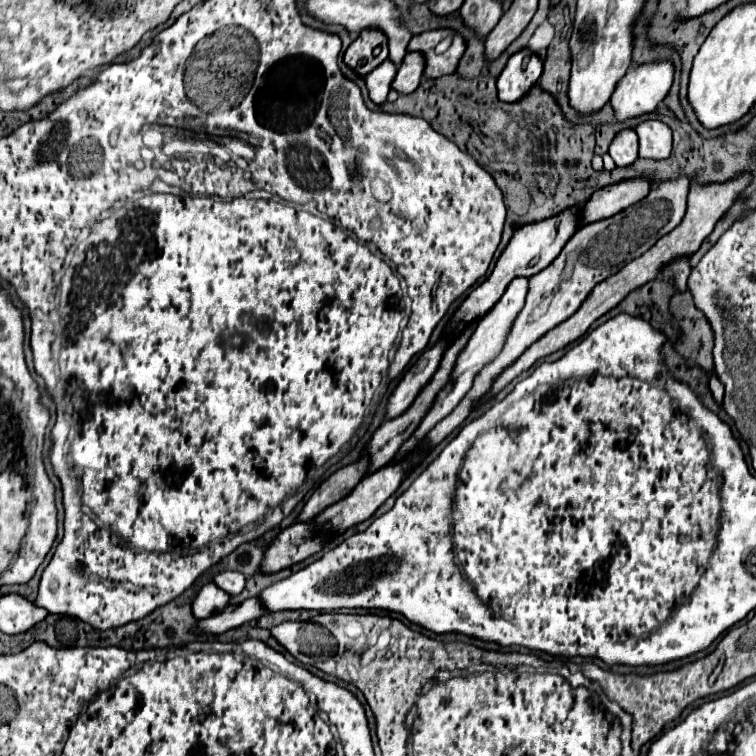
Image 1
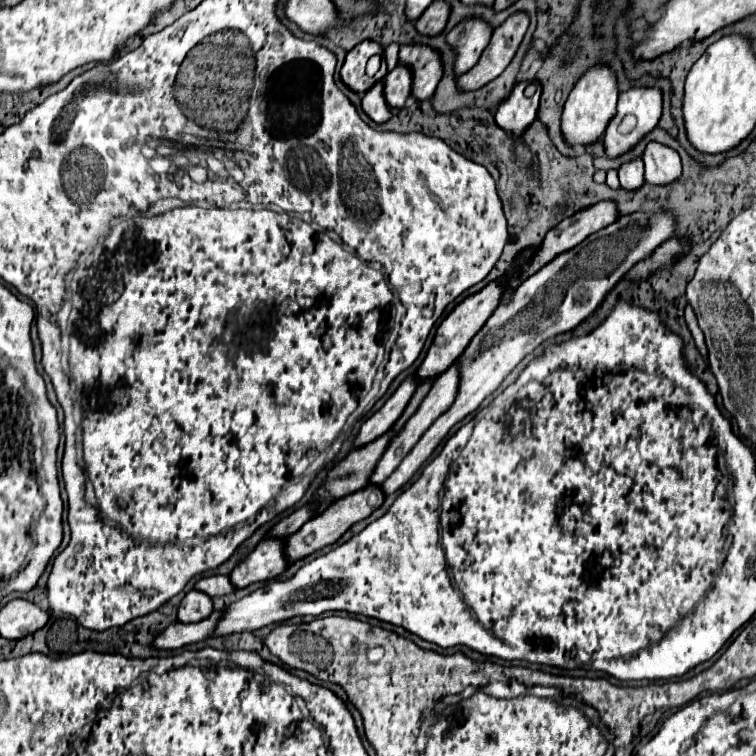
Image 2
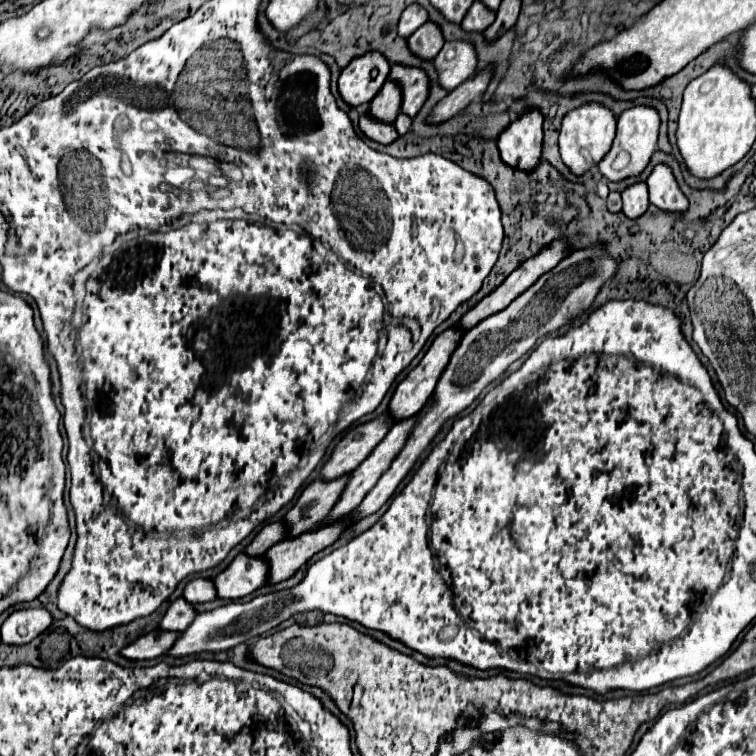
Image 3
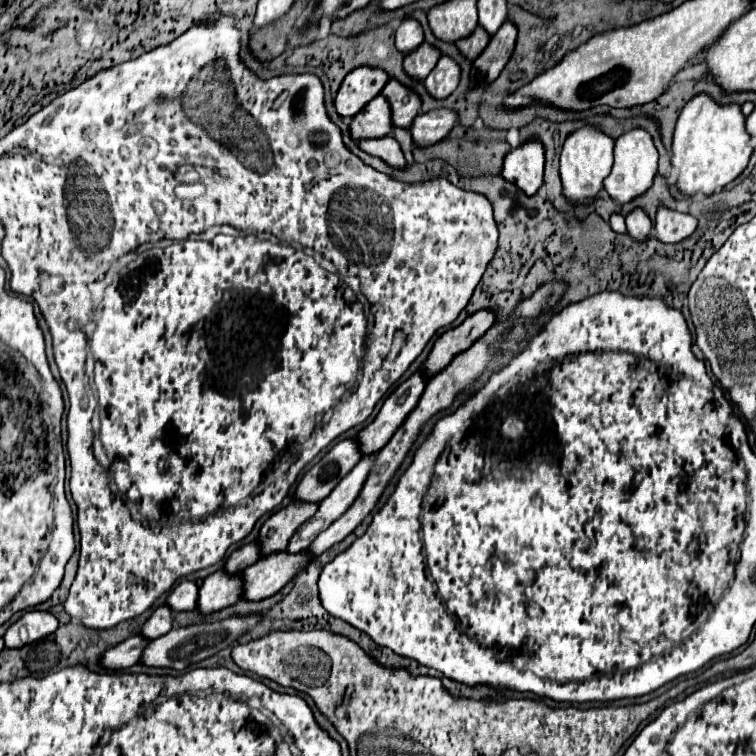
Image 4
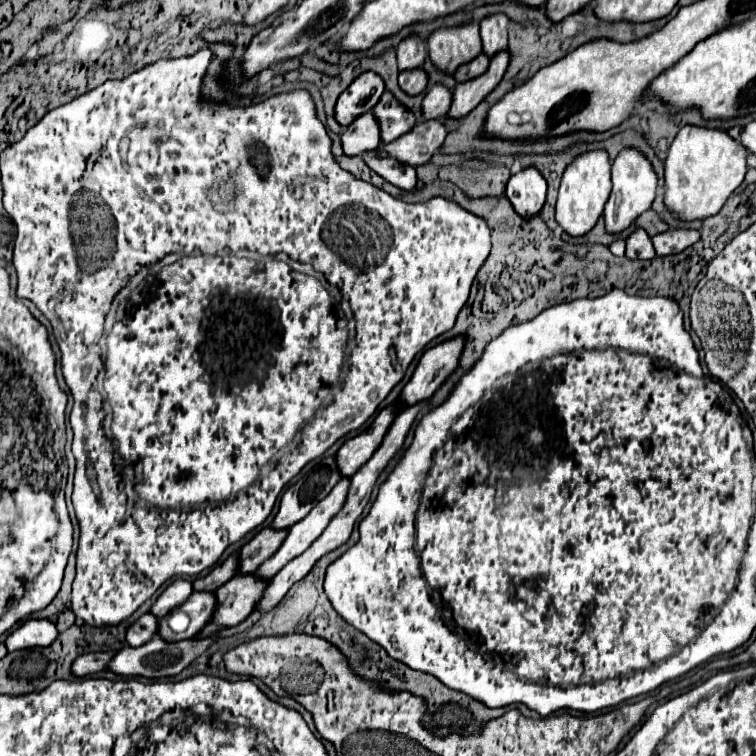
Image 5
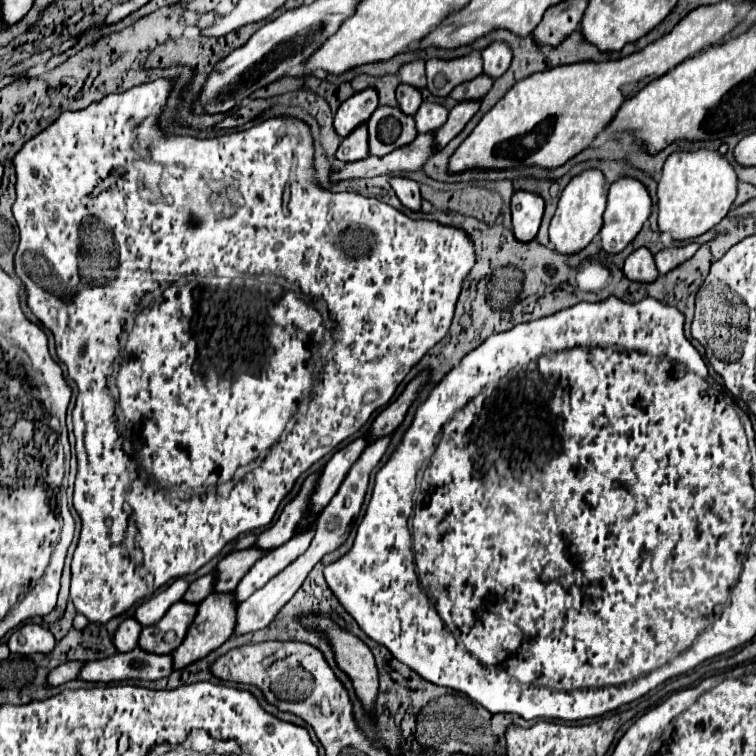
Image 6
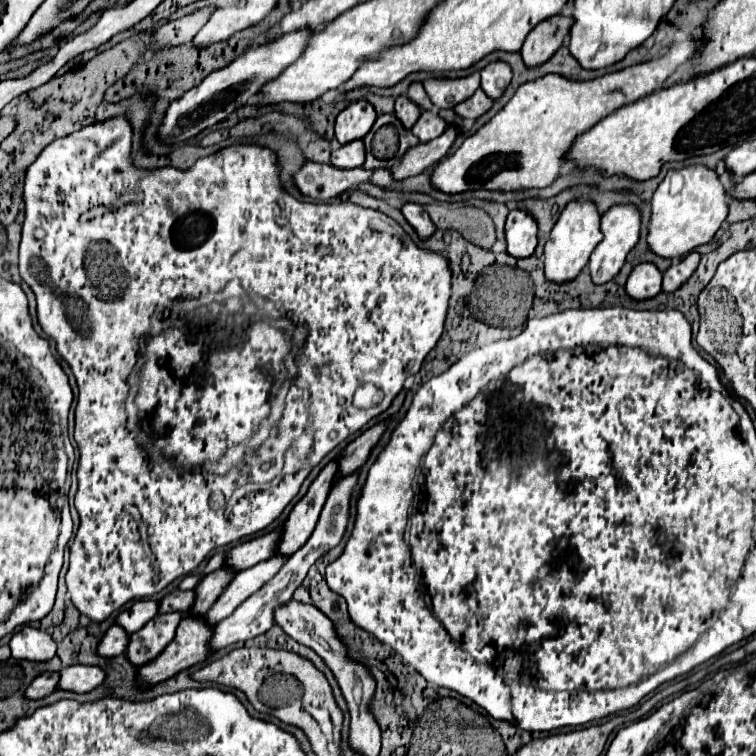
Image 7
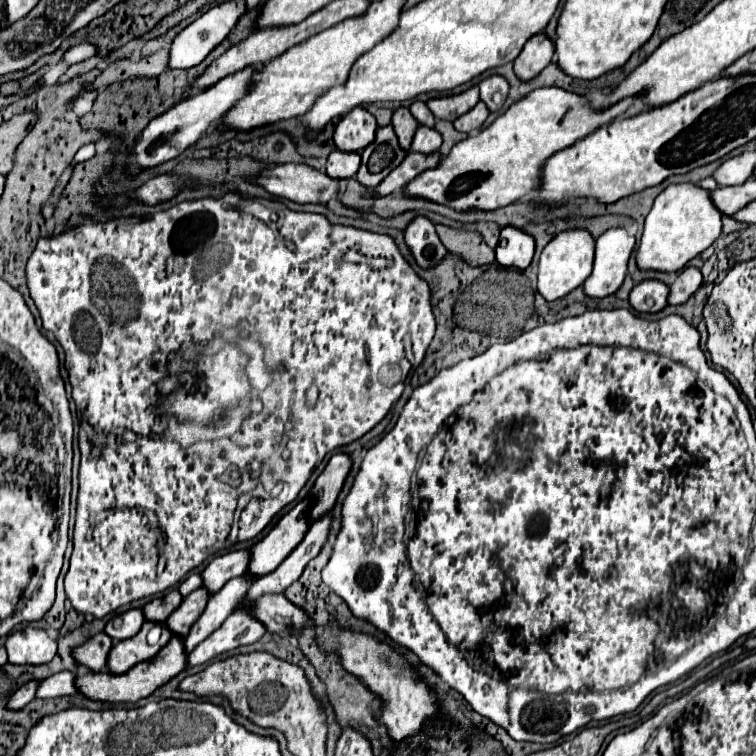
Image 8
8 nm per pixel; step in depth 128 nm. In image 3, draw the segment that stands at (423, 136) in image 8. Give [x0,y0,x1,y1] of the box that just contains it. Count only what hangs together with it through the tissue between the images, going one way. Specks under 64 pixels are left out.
[434,40,478,90]

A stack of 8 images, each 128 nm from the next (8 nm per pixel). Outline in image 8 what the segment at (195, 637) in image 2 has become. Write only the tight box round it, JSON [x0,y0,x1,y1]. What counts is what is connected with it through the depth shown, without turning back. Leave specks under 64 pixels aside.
[8,680,40,710]

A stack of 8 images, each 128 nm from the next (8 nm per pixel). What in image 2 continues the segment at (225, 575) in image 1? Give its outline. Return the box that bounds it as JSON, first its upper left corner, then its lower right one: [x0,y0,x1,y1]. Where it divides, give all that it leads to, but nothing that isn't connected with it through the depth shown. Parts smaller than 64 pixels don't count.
[196,576,236,596]

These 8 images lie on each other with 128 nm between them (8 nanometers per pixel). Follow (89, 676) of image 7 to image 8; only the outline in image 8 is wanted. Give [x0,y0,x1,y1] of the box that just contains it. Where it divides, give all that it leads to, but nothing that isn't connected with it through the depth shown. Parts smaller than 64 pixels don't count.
[38,670,78,698]

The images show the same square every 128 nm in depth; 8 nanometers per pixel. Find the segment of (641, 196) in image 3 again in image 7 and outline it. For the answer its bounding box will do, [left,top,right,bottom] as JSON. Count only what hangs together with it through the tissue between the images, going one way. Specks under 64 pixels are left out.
[626,262,662,298]

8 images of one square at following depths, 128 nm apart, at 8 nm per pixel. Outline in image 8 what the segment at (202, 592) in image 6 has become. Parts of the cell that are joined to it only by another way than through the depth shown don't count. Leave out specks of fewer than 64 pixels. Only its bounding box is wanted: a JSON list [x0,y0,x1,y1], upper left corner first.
[144,590,182,622]

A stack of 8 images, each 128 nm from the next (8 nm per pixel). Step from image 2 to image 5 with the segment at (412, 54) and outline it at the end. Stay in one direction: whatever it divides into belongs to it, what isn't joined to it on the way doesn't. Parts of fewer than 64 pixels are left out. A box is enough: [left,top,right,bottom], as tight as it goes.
[372,92,416,142]

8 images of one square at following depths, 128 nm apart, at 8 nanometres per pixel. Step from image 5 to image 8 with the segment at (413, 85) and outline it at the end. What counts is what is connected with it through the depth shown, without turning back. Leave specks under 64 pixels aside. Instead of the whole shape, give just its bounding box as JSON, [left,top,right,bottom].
[392,106,418,150]

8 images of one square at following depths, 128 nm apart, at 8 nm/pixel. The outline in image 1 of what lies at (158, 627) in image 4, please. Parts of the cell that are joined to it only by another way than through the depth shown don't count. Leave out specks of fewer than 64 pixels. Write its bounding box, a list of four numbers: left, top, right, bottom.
[192,582,230,618]

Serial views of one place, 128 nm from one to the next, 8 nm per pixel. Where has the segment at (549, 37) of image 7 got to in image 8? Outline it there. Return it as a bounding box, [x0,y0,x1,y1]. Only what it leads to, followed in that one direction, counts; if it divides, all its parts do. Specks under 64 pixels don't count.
[514,32,554,80]

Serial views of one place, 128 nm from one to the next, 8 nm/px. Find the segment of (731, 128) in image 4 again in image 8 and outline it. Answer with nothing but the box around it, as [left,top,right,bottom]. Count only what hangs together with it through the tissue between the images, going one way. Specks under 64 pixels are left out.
[636,182,722,272]

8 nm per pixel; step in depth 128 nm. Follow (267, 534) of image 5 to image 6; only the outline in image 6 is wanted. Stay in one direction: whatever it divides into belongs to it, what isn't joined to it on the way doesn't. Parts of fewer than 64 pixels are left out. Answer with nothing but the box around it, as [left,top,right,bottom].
[216,546,268,592]

